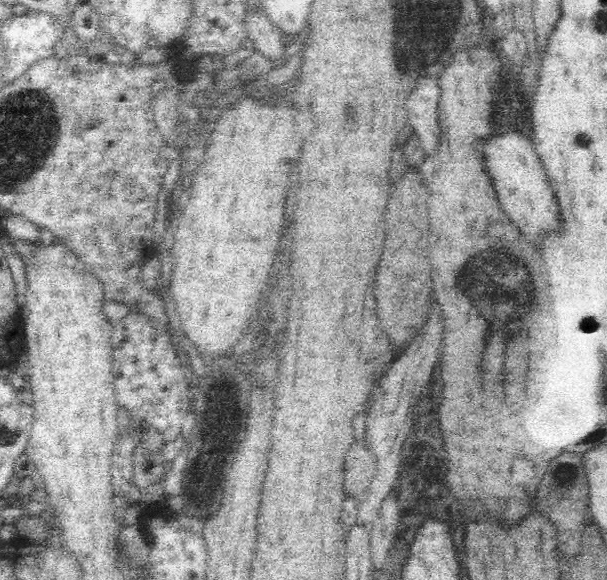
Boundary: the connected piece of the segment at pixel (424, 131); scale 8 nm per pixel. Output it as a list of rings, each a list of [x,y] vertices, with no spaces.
[[[423,78],[403,103],[408,113],[407,123],[417,133],[425,157],[434,156],[444,140],[439,119],[441,92],[438,82]]]

